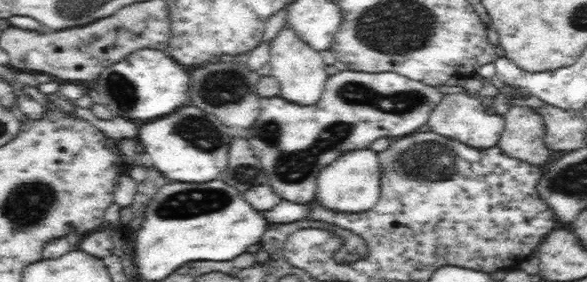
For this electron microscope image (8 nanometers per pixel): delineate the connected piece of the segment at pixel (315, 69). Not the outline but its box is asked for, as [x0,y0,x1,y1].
[270,27,331,109]

